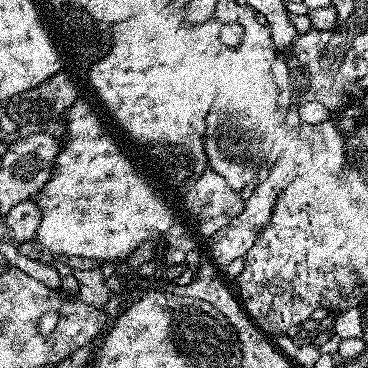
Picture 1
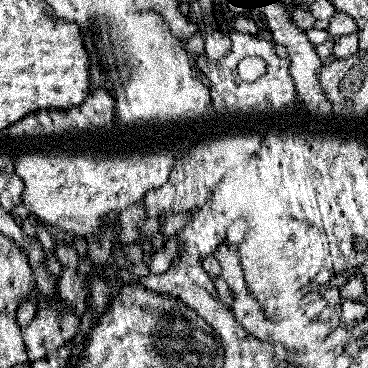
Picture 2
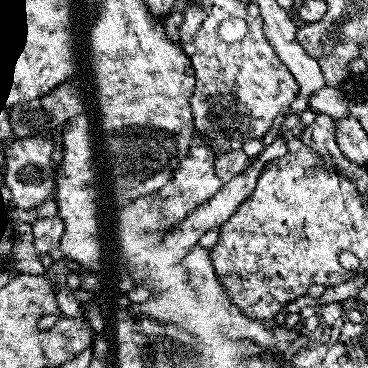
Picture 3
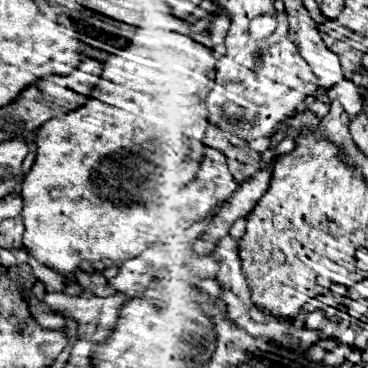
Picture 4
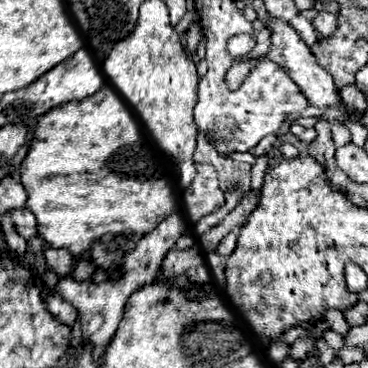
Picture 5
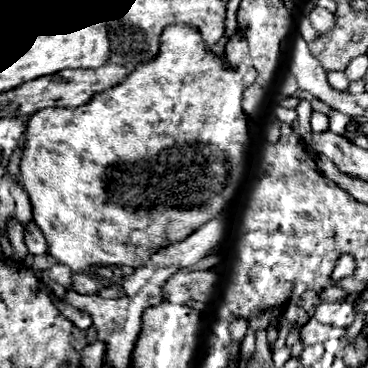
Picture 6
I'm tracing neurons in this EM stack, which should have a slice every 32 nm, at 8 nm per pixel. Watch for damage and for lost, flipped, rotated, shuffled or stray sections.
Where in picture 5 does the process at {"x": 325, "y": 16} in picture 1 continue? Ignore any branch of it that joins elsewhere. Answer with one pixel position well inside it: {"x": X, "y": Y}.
{"x": 326, "y": 23}

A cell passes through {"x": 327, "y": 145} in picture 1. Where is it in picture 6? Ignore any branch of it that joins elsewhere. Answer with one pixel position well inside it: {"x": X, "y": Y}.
{"x": 352, "y": 160}

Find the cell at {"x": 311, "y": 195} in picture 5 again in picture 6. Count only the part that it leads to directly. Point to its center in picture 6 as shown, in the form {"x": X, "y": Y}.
{"x": 278, "y": 243}

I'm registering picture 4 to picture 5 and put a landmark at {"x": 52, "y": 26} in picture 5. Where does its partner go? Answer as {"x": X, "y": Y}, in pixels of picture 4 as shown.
{"x": 8, "y": 47}

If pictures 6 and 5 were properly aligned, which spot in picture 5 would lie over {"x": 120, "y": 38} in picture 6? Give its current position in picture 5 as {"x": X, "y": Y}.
{"x": 104, "y": 16}

